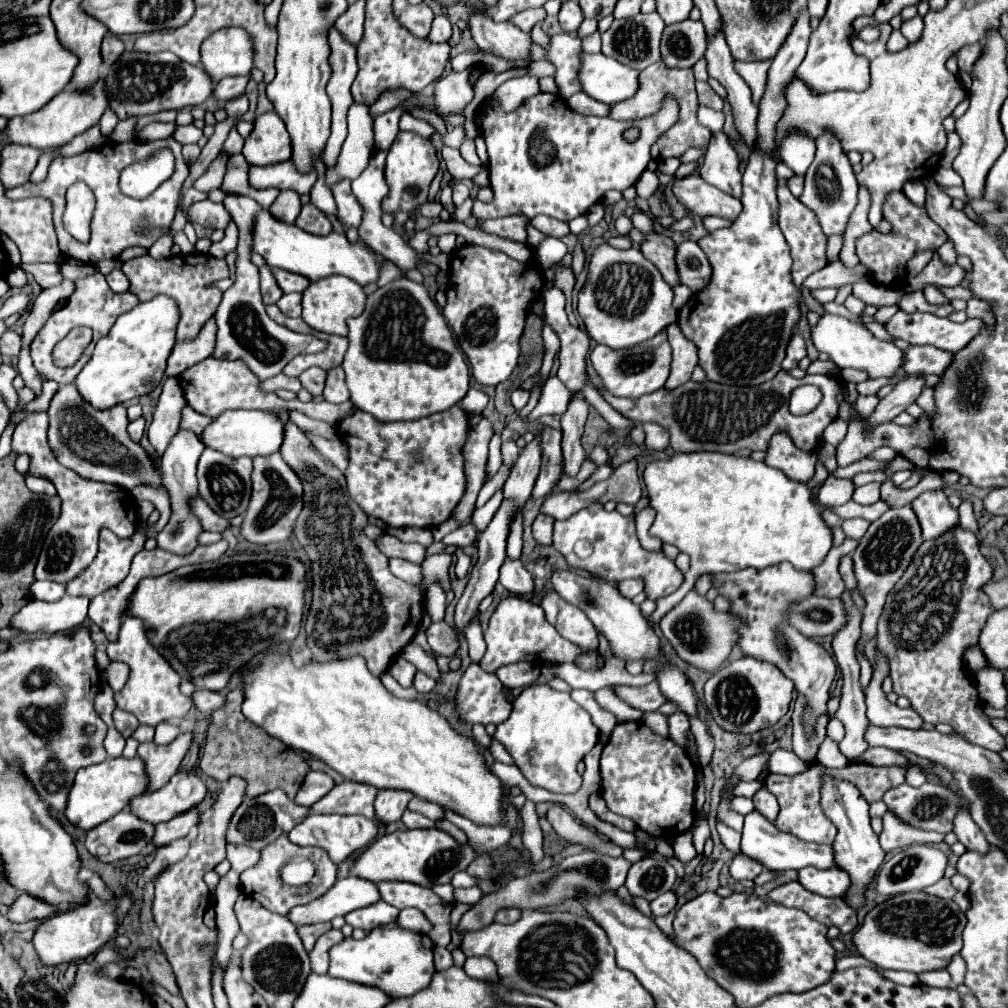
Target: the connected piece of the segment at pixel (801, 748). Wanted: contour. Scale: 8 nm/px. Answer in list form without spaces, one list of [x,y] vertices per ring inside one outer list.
[[[799,696],[797,698],[797,704],[795,704],[795,712],[793,712],[793,752],[799,756],[799,758],[805,758],[805,760],[809,760],[809,762],[813,762],[815,760],[815,754],[817,754],[817,748],[819,748],[819,744],[823,742],[823,738],[825,738],[825,726],[827,726],[827,716],[821,716],[819,720],[817,720],[817,730],[815,730],[815,736],[813,736],[813,740],[809,742],[807,738],[805,738],[805,730],[803,730],[803,726],[801,726],[801,712],[803,712],[803,708],[805,708],[805,700],[803,700],[803,696]]]

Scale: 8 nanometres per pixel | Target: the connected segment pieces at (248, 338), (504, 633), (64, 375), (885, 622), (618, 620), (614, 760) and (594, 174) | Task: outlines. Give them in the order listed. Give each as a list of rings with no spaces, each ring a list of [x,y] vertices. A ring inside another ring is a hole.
[[[227,194],[223,200],[225,208],[229,208],[229,214],[233,216],[235,224],[239,226],[239,246],[237,246],[237,272],[235,272],[235,284],[223,294],[223,300],[215,312],[217,322],[217,344],[211,358],[217,360],[243,360],[249,370],[259,378],[267,380],[271,376],[277,376],[281,368],[299,354],[317,354],[325,350],[325,342],[319,340],[313,334],[297,334],[291,332],[285,326],[279,326],[273,322],[265,306],[261,302],[259,294],[259,270],[249,262],[251,254],[251,226],[255,220],[255,214],[261,210],[261,206],[241,194]]]
[[[521,596],[503,598],[489,620],[489,628],[485,630],[487,652],[483,656],[483,670],[495,672],[499,666],[515,664],[515,662],[573,662],[583,650],[569,640],[561,638],[559,632],[545,620],[543,608]]]
[[[93,272],[92,275],[86,278],[81,278],[81,280],[75,280],[75,291],[69,300],[65,302],[65,306],[57,312],[53,312],[53,316],[47,320],[47,324],[39,330],[39,334],[35,336],[35,340],[32,341],[30,345],[30,356],[32,358],[39,376],[47,378],[47,380],[55,380],[59,384],[71,384],[75,380],[75,376],[79,374],[79,370],[83,368],[83,364],[87,362],[87,358],[91,356],[95,344],[98,342],[101,336],[105,336],[111,326],[115,324],[117,316],[121,316],[123,312],[129,312],[131,308],[135,308],[139,302],[137,298],[131,294],[131,292],[123,292],[123,294],[115,294],[109,290],[107,282],[105,282],[105,276],[101,272]],[[75,326],[89,326],[93,330],[92,343],[87,346],[87,350],[83,352],[83,356],[71,366],[71,368],[57,368],[51,360],[51,350],[53,350],[55,344],[61,340],[61,336],[65,336],[71,328]],[[59,336],[59,338],[57,338]]]
[[[957,526],[953,532],[937,536],[937,540],[925,540],[921,548],[917,548],[901,580],[893,586],[893,592],[889,592],[887,596],[879,620],[877,644],[889,658],[893,692],[897,696],[909,698],[911,708],[923,718],[923,722],[933,726],[937,722],[949,724],[969,742],[999,752],[1005,748],[1005,738],[991,726],[991,718],[983,712],[983,704],[975,690],[973,678],[969,678],[969,672],[963,674],[963,658],[961,658],[965,648],[977,644],[979,632],[985,626],[987,616],[993,612],[987,596],[981,592],[981,586],[989,580],[991,580],[991,564],[981,556],[979,542],[973,532]]]
[[[557,570],[551,582],[555,586],[555,592],[569,604],[581,608],[585,616],[593,622],[597,632],[601,632],[607,638],[609,648],[615,658],[623,662],[661,658],[661,642],[657,634],[653,632],[653,628],[649,626],[647,618],[641,614],[639,606],[635,606],[629,598],[625,598],[613,584],[599,578],[585,578],[575,572],[565,572],[565,570]]]
[[[643,722],[617,724],[601,754],[601,792],[603,792],[603,798],[609,810],[631,818],[637,824],[637,828],[645,830],[653,838],[655,836],[675,838],[693,826],[695,822],[695,810],[693,810],[695,776],[697,776],[697,768],[693,766],[685,750],[673,744],[669,738],[657,736]]]
[[[535,94],[515,112],[505,114],[493,108],[483,118],[483,136],[489,152],[489,180],[497,198],[491,204],[475,206],[475,218],[503,218],[523,214],[535,218],[539,214],[561,222],[585,214],[589,206],[601,202],[607,190],[625,190],[635,186],[647,162],[651,146],[677,122],[679,110],[673,96],[665,96],[661,108],[653,116],[641,120],[611,120],[577,114],[557,94]],[[637,126],[641,138],[633,144],[623,140],[623,130]]]

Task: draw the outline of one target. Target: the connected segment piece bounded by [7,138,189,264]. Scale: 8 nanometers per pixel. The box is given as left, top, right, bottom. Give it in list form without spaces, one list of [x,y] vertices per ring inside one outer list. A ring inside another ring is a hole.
[[[165,138],[165,140],[153,140],[153,142],[109,142],[103,144],[99,148],[91,148],[85,150],[81,154],[75,156],[59,156],[51,162],[51,168],[47,172],[47,178],[43,182],[27,182],[23,186],[17,186],[13,190],[7,192],[7,198],[11,200],[21,200],[27,196],[43,196],[43,194],[55,194],[57,196],[57,216],[59,216],[59,240],[61,240],[61,252],[67,258],[79,258],[85,264],[97,264],[99,260],[111,260],[111,258],[119,258],[119,254],[131,246],[141,246],[141,248],[151,248],[161,236],[171,232],[171,224],[175,218],[175,210],[177,210],[177,202],[179,202],[179,192],[181,186],[185,182],[189,174],[189,166],[181,156],[181,144],[175,142],[173,138]],[[157,148],[171,148],[175,154],[175,172],[173,176],[161,184],[153,194],[149,194],[143,200],[135,200],[129,198],[125,194],[121,194],[119,190],[119,172],[133,164],[135,160],[147,158],[153,150]],[[75,182],[85,182],[93,194],[95,194],[95,212],[93,212],[93,220],[91,220],[91,238],[87,244],[75,240],[65,226],[61,224],[63,220],[63,212],[65,212],[65,192],[71,184]]]

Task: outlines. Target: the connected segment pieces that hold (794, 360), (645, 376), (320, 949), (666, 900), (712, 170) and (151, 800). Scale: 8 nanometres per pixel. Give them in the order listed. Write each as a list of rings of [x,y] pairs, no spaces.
[[[793,334],[789,346],[787,346],[787,356],[783,360],[783,370],[793,370],[797,368],[799,360],[803,360],[807,356],[807,350],[805,350],[805,340],[801,338],[801,334]]]
[[[661,330],[657,336],[633,346],[633,348],[621,348],[613,350],[609,346],[595,346],[591,350],[591,362],[595,372],[601,378],[601,384],[605,392],[619,396],[619,398],[631,398],[637,400],[643,394],[651,394],[659,390],[667,376],[669,376],[669,364],[671,364],[671,346],[667,342],[667,332]]]
[[[329,930],[325,932],[313,946],[313,950],[309,952],[309,960],[311,960],[311,972],[315,974],[325,974],[327,968],[329,968],[329,956],[327,956],[327,950],[341,942],[343,940],[343,934],[341,930]]]
[[[671,890],[665,892],[665,894],[661,894],[659,898],[655,898],[655,900],[651,902],[651,912],[653,912],[653,916],[663,916],[663,914],[671,912],[671,910],[675,908],[675,902],[677,902],[677,898],[675,898],[675,894],[673,894]]]
[[[723,130],[711,136],[705,162],[701,166],[701,176],[705,182],[721,188],[723,192],[741,198],[739,156],[731,144],[731,138]]]
[[[177,772],[163,788],[135,796],[129,810],[139,820],[159,824],[197,806],[205,798],[205,792],[205,784],[195,774]]]

